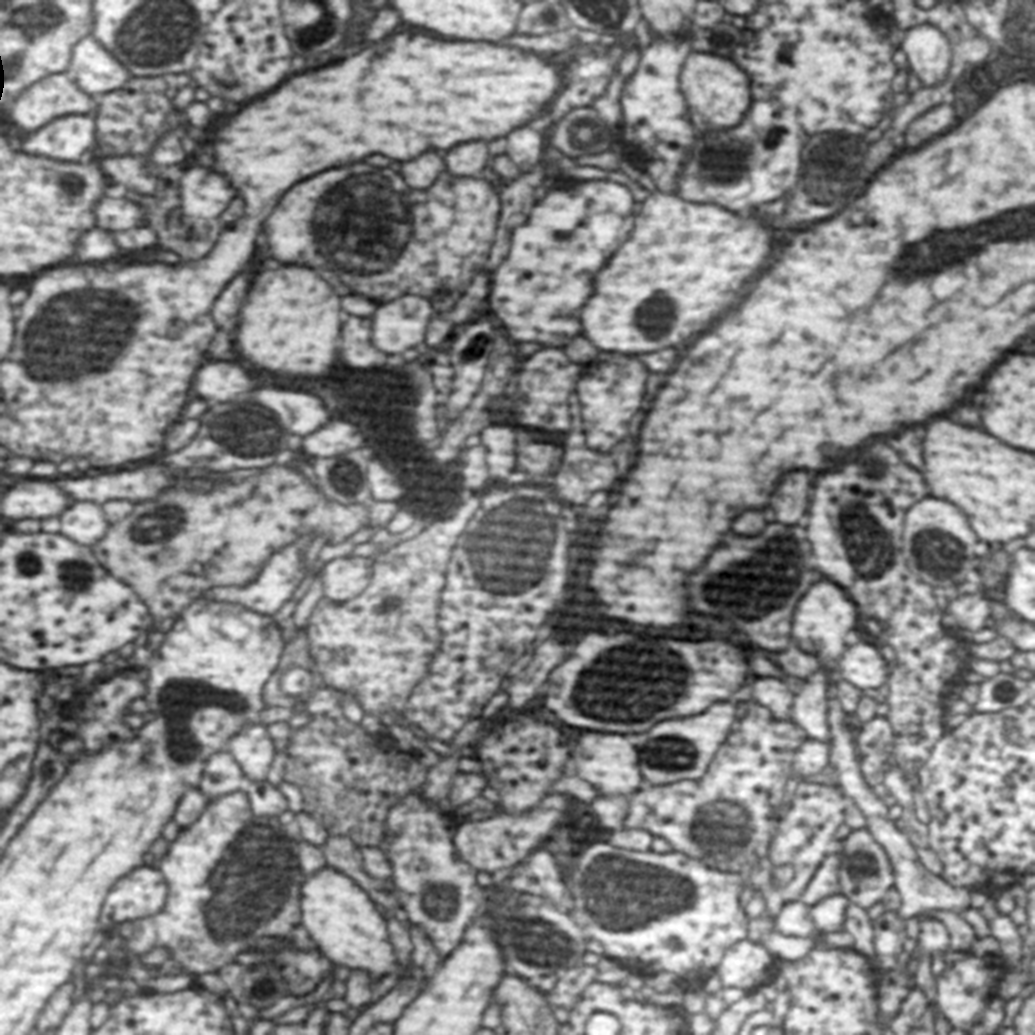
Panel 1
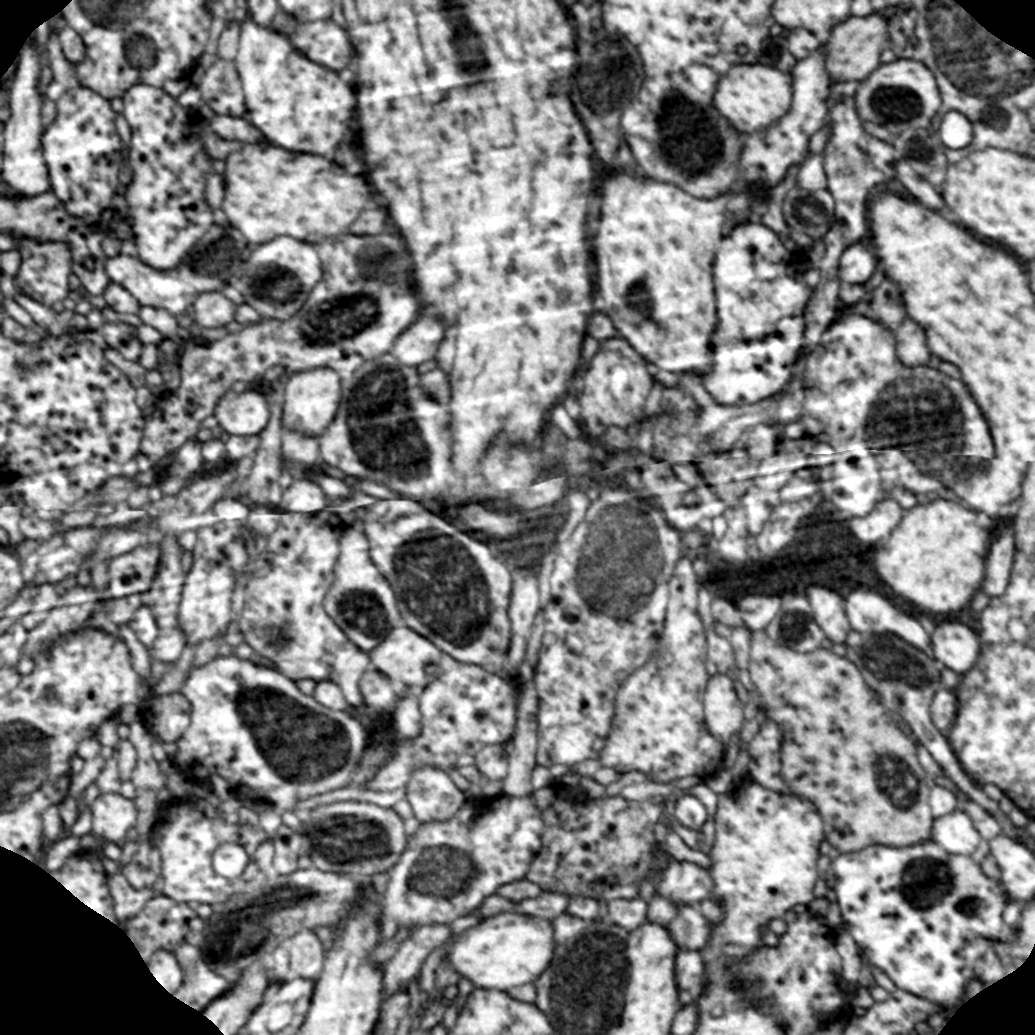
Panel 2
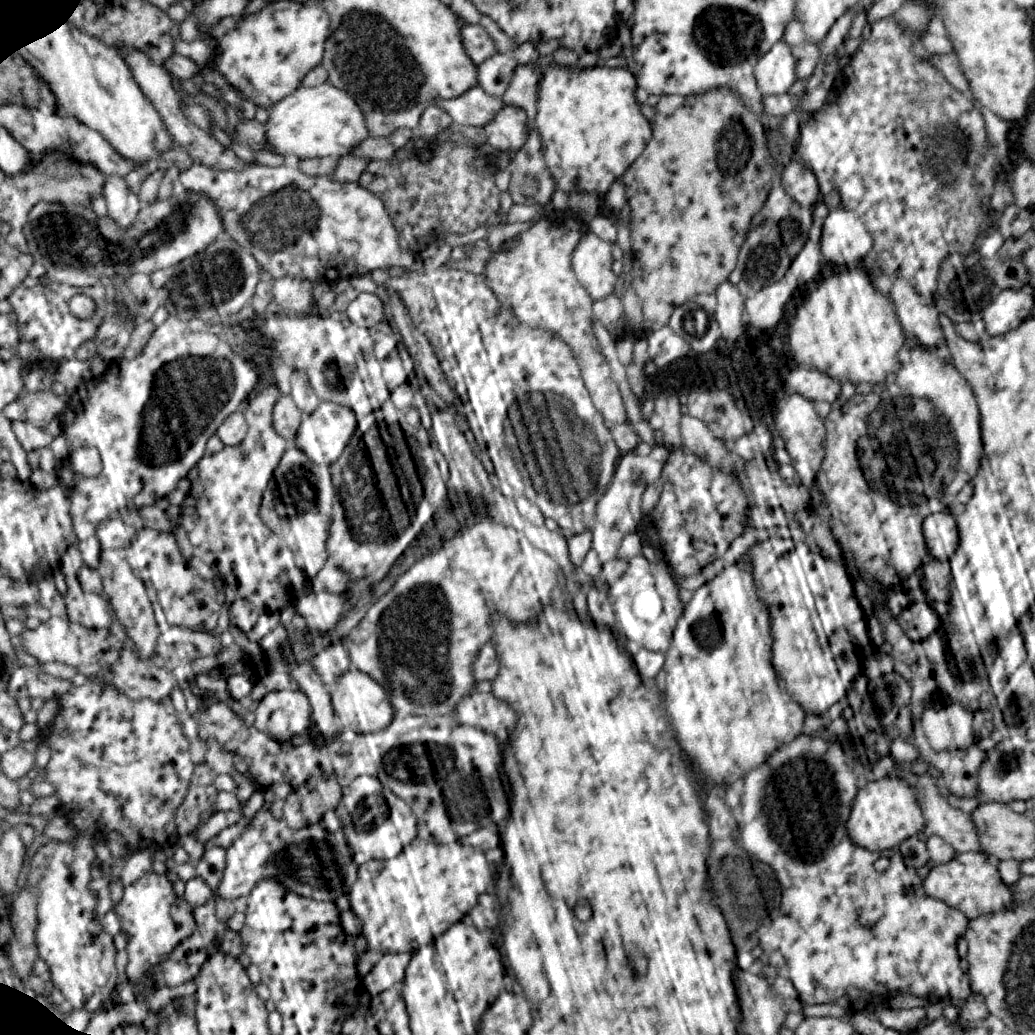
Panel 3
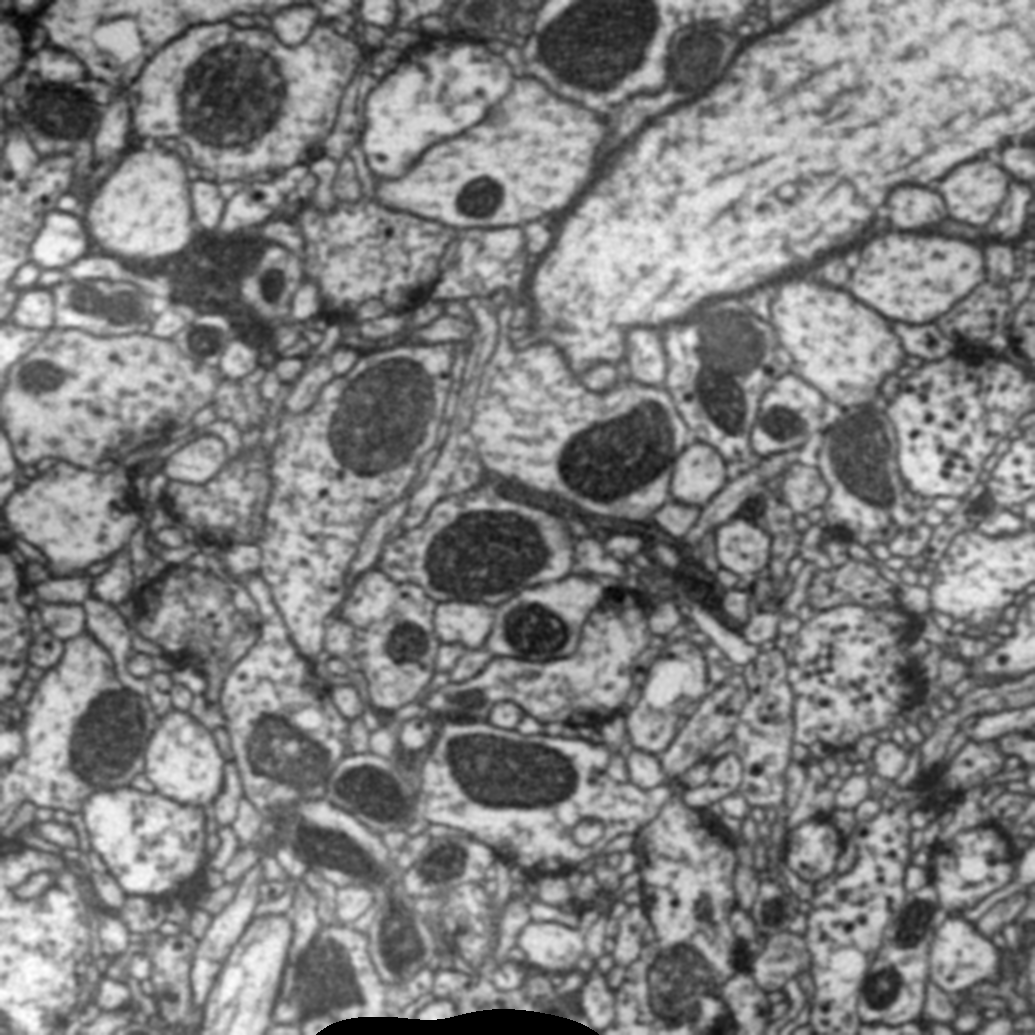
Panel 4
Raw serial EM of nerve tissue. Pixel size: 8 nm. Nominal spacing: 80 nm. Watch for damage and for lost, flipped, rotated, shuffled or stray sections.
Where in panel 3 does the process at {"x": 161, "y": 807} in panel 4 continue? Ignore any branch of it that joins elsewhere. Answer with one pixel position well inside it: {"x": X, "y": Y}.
{"x": 266, "y": 55}

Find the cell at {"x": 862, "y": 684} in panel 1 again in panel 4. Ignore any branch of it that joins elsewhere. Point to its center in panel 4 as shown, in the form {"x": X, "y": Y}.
{"x": 741, "y": 548}

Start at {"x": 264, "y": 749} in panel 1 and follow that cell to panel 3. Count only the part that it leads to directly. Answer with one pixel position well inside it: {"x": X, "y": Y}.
{"x": 506, "y": 131}

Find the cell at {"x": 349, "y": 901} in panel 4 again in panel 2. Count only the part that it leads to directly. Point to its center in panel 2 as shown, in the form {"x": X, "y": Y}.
{"x": 305, "y": 953}

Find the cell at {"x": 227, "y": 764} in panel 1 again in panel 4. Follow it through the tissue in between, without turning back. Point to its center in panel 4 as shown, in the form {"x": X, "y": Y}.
{"x": 65, "y": 620}

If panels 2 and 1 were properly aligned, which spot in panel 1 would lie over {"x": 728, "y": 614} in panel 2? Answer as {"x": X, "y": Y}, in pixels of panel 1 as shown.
{"x": 400, "y": 508}

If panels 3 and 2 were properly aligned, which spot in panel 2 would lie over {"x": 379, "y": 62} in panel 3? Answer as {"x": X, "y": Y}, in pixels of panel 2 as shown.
{"x": 596, "y": 979}

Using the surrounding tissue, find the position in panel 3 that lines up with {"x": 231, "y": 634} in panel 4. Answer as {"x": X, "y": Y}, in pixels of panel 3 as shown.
{"x": 421, "y": 220}

